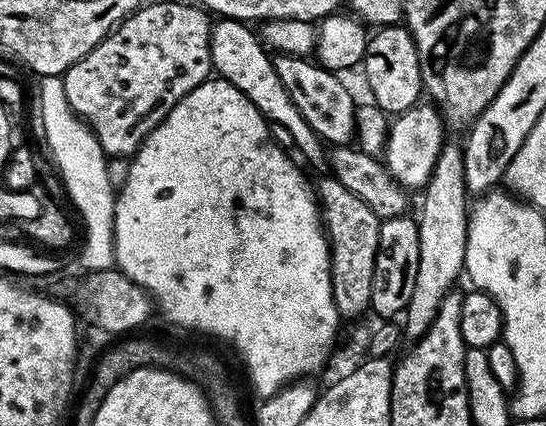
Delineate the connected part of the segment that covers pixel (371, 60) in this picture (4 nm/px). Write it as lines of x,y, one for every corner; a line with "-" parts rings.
404,25
383,27
376,32
365,47
365,83
369,86
372,102
376,103
386,116
396,117
411,107
418,106
422,98
421,66
419,53
409,28

